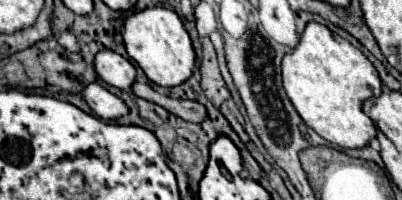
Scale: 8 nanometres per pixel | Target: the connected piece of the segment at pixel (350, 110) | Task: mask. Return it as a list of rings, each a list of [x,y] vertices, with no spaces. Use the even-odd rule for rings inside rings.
[[[314,21],[306,23],[298,45],[282,57],[282,83],[284,83],[284,91],[286,91],[288,99],[292,101],[294,109],[304,119],[304,123],[308,127],[312,127],[326,141],[340,145],[340,147],[358,149],[358,147],[366,147],[370,143],[370,139],[376,137],[376,127],[374,127],[372,119],[362,111],[362,103],[368,97],[380,95],[382,81],[380,81],[374,65],[364,57],[364,53],[360,49],[356,49],[352,43],[348,43],[346,39],[334,39],[334,35],[328,27],[314,23]]]

